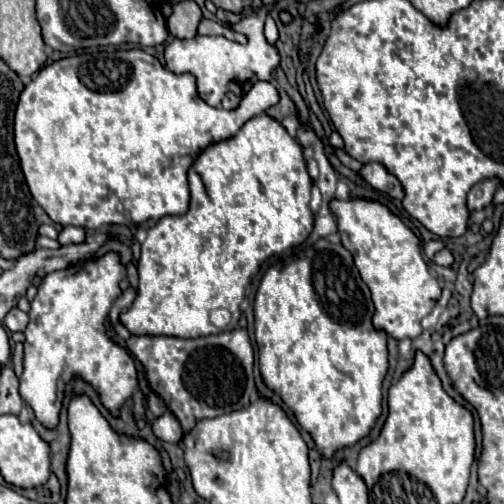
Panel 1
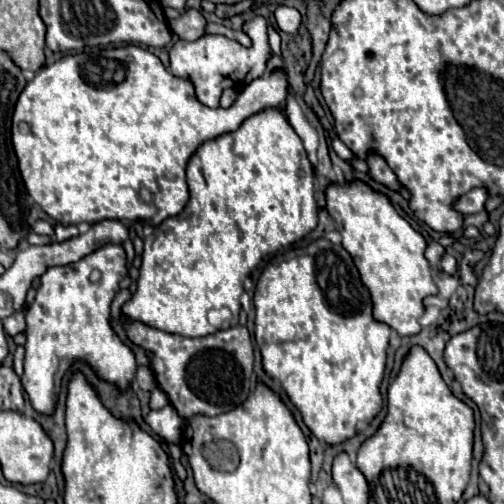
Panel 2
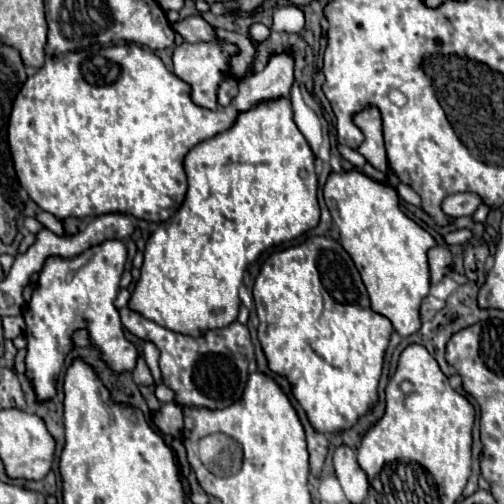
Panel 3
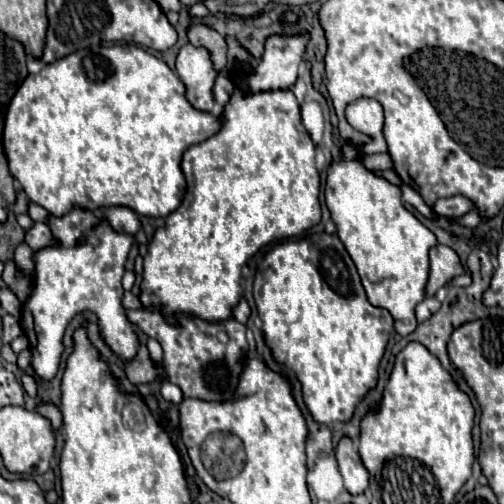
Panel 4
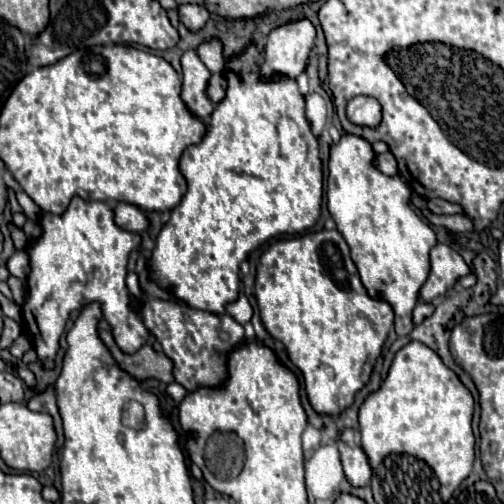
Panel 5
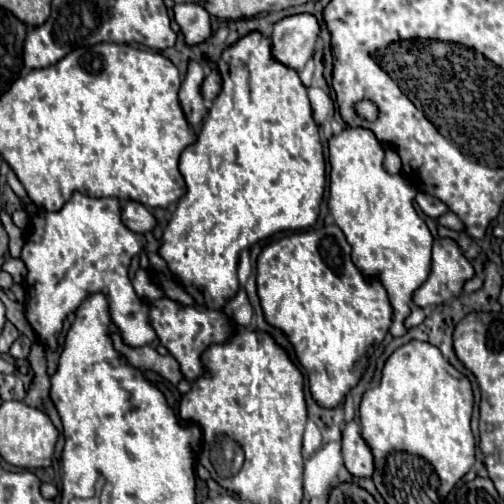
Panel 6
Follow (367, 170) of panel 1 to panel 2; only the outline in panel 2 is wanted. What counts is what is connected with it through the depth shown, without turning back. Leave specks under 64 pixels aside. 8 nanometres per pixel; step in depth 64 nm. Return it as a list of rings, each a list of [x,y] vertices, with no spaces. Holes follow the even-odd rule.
[[[378,154],[368,156],[368,176],[380,184],[384,184],[390,190],[396,190],[396,174],[388,168],[388,164],[384,162],[384,158],[380,158]]]

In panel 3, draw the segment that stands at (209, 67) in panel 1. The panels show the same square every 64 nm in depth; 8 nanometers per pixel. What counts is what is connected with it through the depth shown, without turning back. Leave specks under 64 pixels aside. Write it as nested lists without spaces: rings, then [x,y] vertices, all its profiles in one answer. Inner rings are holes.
[[[252,24],[250,26],[250,38],[254,38],[254,42],[264,42],[270,36],[270,28],[264,24]],[[220,38],[214,42],[198,42],[198,44],[182,42],[180,46],[174,48],[174,54],[172,54],[174,74],[192,86],[192,100],[198,106],[208,108],[208,110],[216,110],[218,108],[218,102],[216,102],[218,86],[228,78],[230,58],[234,54],[238,54],[238,46],[230,44],[226,40],[220,40]]]

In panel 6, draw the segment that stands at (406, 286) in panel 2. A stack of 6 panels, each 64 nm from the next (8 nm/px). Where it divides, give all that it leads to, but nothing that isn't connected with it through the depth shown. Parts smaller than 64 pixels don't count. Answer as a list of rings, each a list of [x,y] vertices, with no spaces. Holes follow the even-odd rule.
[[[346,128],[338,136],[330,140],[330,196],[328,196],[328,208],[334,216],[338,228],[344,232],[348,244],[352,246],[352,262],[356,268],[364,274],[364,278],[378,278],[380,284],[386,288],[390,304],[394,308],[394,318],[390,332],[392,336],[404,336],[408,330],[404,326],[404,320],[410,314],[412,306],[412,294],[424,284],[424,280],[430,274],[430,250],[432,250],[432,234],[424,220],[414,210],[414,196],[416,190],[402,178],[392,176],[384,172],[382,160],[384,150],[380,148],[380,142],[370,130],[364,128]]]

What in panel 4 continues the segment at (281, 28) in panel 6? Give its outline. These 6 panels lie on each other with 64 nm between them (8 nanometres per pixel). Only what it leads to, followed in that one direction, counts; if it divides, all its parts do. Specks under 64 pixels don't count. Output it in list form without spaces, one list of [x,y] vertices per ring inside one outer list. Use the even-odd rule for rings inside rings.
[[[308,34],[302,36],[270,36],[266,52],[256,70],[246,78],[246,90],[250,94],[268,90],[288,90],[294,86],[298,66],[302,62]]]

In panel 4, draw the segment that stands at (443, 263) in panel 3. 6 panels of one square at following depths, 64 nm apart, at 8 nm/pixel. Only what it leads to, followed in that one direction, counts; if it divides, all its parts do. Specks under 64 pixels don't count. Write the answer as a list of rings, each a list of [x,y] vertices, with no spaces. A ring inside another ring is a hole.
[[[434,246],[430,250],[430,278],[426,284],[426,294],[436,294],[438,288],[442,288],[450,278],[464,274],[464,268],[456,256],[456,252],[448,246]]]

